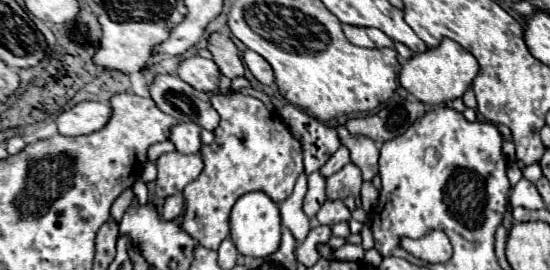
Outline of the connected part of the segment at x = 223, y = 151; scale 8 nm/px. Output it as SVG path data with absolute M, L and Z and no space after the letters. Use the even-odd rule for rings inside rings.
M218 93L212 95L212 105L220 113L220 127L214 131L214 143L202 147L204 171L182 191L186 199L182 227L202 247L216 251L230 235L226 221L238 197L250 191L262 191L272 201L280 203L292 195L294 183L300 171L304 171L304 165L300 143L278 119L278 113L266 109L262 101L242 93L234 93L232 97Z

